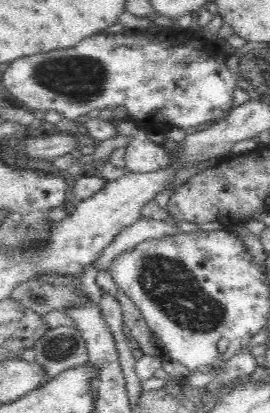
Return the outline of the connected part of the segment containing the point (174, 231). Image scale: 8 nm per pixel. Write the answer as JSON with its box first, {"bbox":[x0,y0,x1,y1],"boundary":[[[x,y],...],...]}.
{"bbox":[96,217,182,274],"boundary":[[[144,217],[135,226],[128,231],[120,234],[119,238],[111,245],[110,249],[104,252],[103,258],[98,260],[96,270],[108,274],[112,266],[112,262],[118,254],[132,248],[132,245],[140,244],[140,242],[152,238],[173,239],[182,235],[182,228],[175,224],[161,222],[158,220],[148,220]]]}

